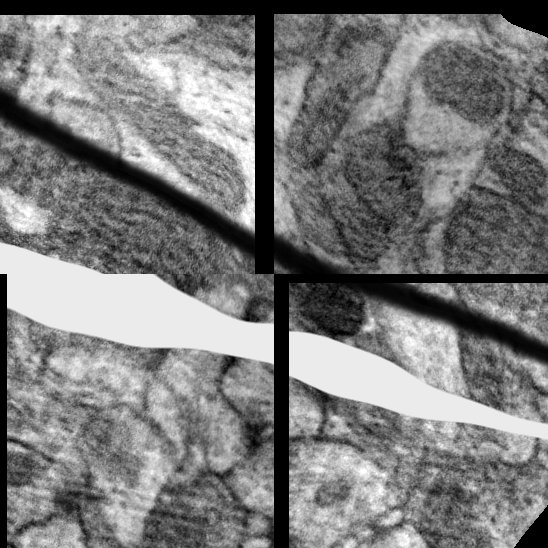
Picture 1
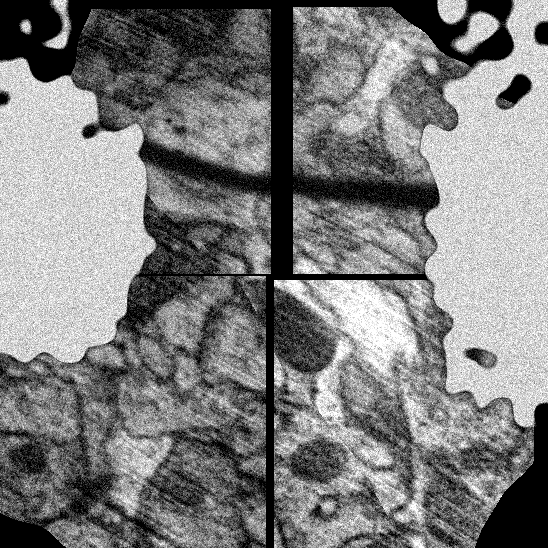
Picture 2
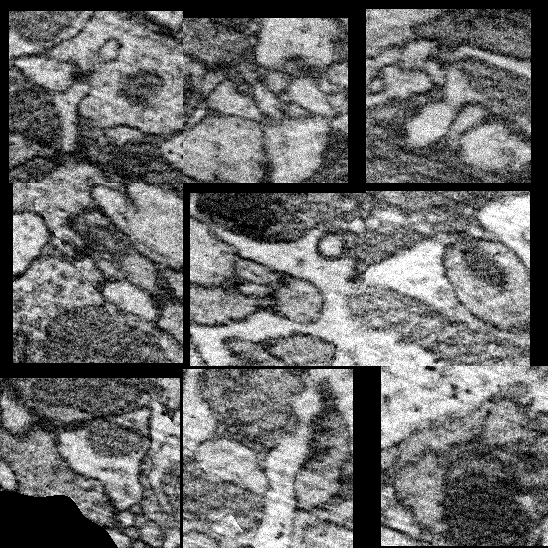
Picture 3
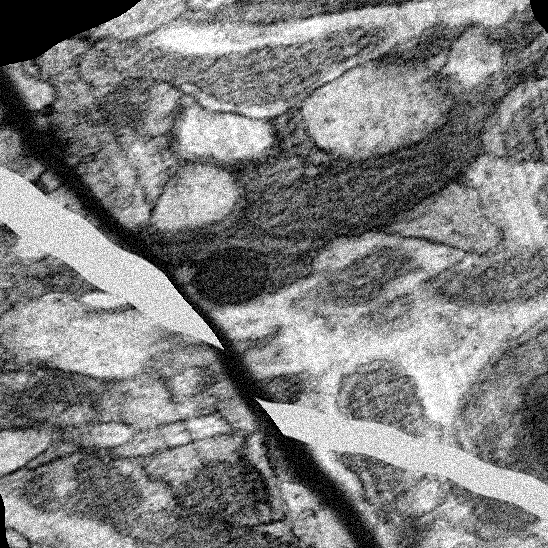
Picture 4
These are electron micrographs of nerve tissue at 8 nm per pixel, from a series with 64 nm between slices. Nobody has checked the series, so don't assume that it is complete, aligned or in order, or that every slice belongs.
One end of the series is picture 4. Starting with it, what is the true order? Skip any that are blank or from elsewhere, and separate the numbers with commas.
4, 1, 3, 2

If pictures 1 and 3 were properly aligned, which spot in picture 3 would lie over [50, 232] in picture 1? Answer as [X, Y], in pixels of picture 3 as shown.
[463, 136]

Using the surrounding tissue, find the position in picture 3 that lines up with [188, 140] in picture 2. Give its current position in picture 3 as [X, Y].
[443, 380]

